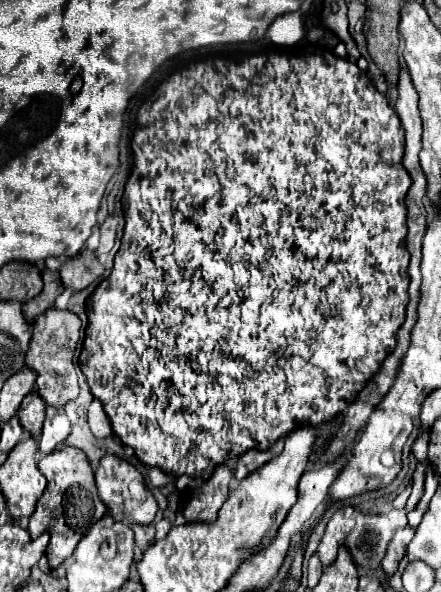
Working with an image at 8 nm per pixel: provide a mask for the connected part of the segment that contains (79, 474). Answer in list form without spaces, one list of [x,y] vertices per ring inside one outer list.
[[[60,446],[44,456],[38,462],[38,468],[46,476],[48,486],[36,504],[36,510],[28,524],[28,532],[32,538],[38,538],[42,532],[50,534],[46,556],[50,566],[56,568],[74,552],[76,544],[88,532],[88,528],[106,514],[106,506],[96,492],[94,472],[82,450],[72,446]]]

